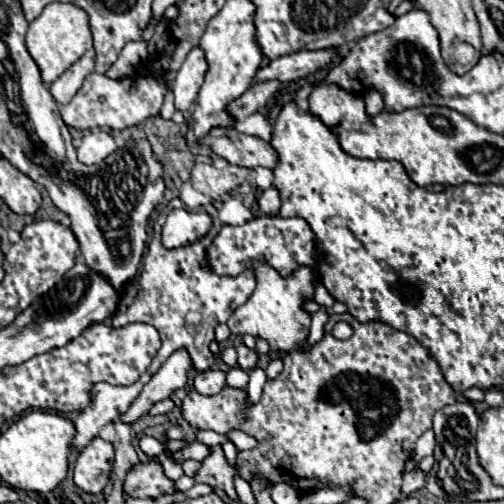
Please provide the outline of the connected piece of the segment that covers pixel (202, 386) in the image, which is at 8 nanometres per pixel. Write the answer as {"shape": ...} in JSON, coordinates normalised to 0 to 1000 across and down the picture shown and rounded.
{"shape":[[[403,736],[387,748],[387,776],[399,784],[431,784],[446,768],[446,740],[442,736]]]}

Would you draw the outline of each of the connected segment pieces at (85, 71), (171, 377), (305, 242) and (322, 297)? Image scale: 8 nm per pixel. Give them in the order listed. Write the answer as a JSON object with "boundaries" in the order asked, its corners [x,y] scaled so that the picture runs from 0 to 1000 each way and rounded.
{"boundaries":[[[[173,101],[121,153],[113,153],[97,169],[101,188],[109,192],[109,200],[121,204],[121,208],[133,208],[141,200],[141,192],[161,177],[165,157],[185,141],[185,133],[188,133],[188,101]]],[[[347,696],[323,724],[319,732],[300,748],[300,756],[284,768],[284,776],[276,780],[276,788],[260,800],[260,808],[236,823],[232,835],[264,843],[272,839],[284,823],[296,819],[296,812],[331,792],[347,772],[367,768],[371,760],[371,736],[379,732],[375,720],[375,704],[367,704],[367,696]]],[[[518,427],[474,450],[446,446],[431,466],[431,474],[423,478],[423,490],[415,490],[415,522],[423,538],[431,538],[435,546],[458,546],[458,550],[474,546],[498,526],[506,530],[510,522],[534,522],[558,546],[573,546],[573,538],[585,538],[593,522],[625,522],[621,502],[625,502],[625,474],[605,435]]],[[[629,562],[629,569],[625,569],[625,589],[621,589],[637,609],[661,609],[661,601],[665,601],[665,593],[645,577],[645,569],[637,565],[637,562]]]]}

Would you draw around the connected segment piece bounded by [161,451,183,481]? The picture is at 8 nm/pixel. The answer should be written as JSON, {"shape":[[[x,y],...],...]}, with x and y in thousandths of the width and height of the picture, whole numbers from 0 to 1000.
{"shape":[[[331,895],[331,903],[327,903],[327,911],[319,911],[319,923],[323,923],[327,942],[335,942],[335,950],[343,950],[343,954],[351,954],[351,950],[363,942],[359,919],[355,919],[355,915],[347,915],[347,911],[343,911],[343,903],[339,903],[335,895]]]}

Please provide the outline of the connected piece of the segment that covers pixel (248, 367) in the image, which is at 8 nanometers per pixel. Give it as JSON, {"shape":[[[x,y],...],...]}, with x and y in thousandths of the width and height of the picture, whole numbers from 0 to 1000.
{"shape":[[[482,681],[470,685],[470,700],[474,700],[474,728],[482,736],[502,736],[510,728],[510,700],[490,692]]]}

